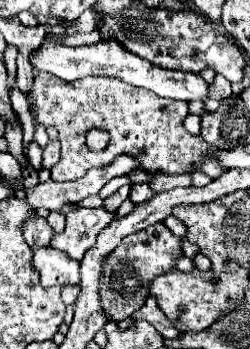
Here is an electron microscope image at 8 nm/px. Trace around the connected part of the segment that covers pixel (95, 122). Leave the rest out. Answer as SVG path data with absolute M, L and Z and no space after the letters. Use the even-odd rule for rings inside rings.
M33 68L33 86L27 92L27 100L35 110L39 124L53 126L59 132L61 160L51 168L51 178L55 182L77 180L87 174L93 166L103 166L115 160L115 156L135 156L147 172L153 174L191 174L195 170L207 174L209 178L219 178L227 168L219 164L213 156L213 148L199 136L191 136L183 120L189 114L187 102L177 102L161 98L155 92L135 88L113 76L93 76L75 82L59 80L47 72ZM89 130L105 130L111 134L107 148L93 152L87 148L85 136Z

